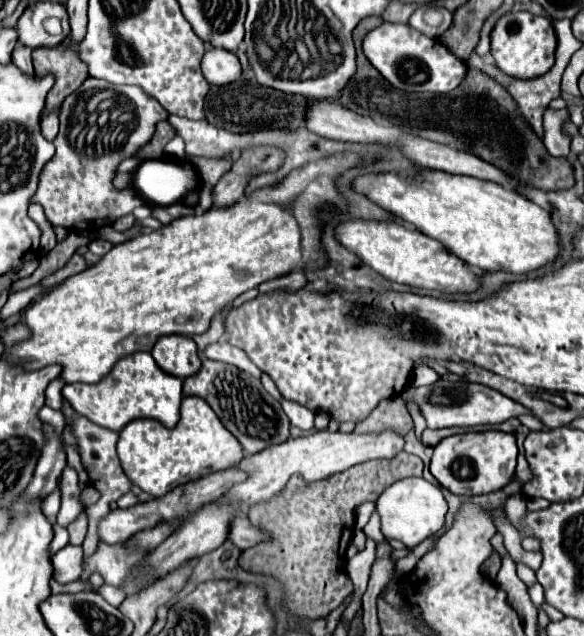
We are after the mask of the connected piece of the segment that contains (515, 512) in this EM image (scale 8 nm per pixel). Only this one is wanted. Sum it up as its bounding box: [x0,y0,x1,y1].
[505,494,527,522]

